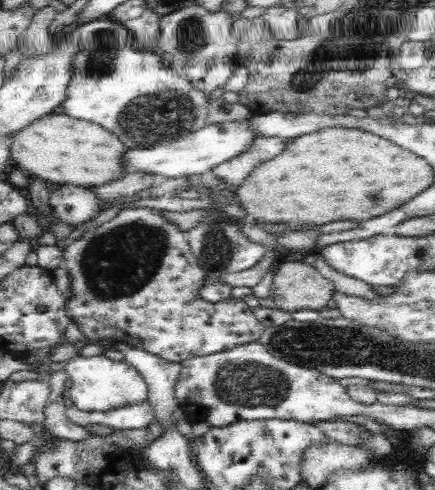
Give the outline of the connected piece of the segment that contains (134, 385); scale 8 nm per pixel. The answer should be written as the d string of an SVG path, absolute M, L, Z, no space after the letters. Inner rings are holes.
M105 354L92 357L79 357L65 361L65 372L73 382L70 387L74 407L85 412L101 412L114 408L139 404L147 400L148 388L143 376L125 360L115 361Z

